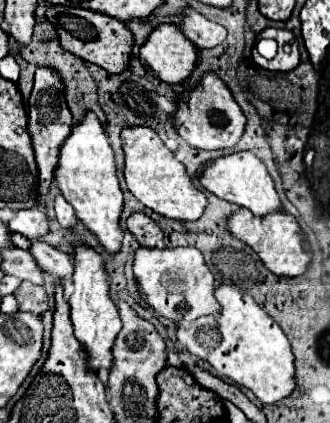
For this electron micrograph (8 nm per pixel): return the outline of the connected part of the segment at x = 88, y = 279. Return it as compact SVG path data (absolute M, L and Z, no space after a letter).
M79 245L75 247L75 273L73 273L73 295L69 299L71 307L71 323L73 323L73 333L77 341L83 345L83 351L87 355L87 367L91 371L99 369L111 369L113 367L113 341L121 329L121 319L115 303L109 297L109 275L105 273L103 261L99 253L93 249Z

